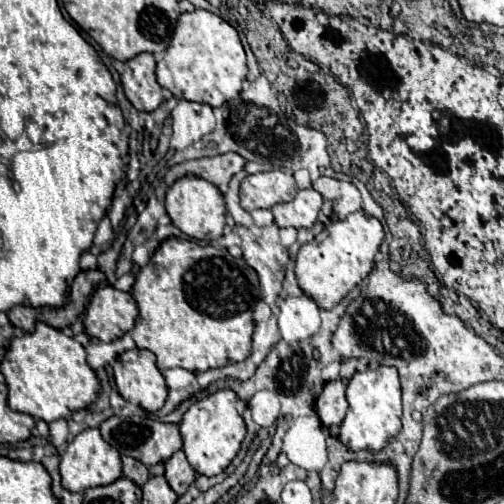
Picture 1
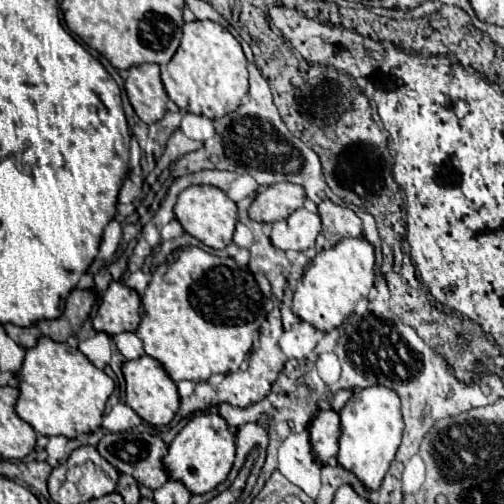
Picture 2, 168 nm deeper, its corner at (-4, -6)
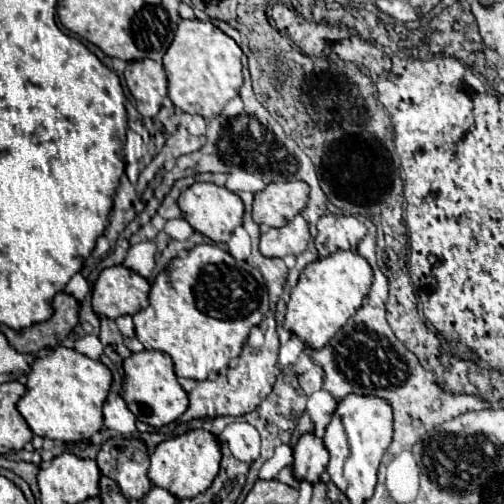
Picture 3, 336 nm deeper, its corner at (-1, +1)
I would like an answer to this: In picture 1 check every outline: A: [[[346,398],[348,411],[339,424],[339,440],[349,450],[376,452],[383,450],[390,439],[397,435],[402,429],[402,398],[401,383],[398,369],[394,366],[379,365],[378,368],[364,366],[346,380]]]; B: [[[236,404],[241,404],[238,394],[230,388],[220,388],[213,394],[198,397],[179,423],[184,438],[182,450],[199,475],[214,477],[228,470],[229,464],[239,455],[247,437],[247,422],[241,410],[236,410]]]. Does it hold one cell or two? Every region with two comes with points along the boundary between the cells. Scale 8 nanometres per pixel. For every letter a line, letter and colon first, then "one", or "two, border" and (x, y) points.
A: one
B: one

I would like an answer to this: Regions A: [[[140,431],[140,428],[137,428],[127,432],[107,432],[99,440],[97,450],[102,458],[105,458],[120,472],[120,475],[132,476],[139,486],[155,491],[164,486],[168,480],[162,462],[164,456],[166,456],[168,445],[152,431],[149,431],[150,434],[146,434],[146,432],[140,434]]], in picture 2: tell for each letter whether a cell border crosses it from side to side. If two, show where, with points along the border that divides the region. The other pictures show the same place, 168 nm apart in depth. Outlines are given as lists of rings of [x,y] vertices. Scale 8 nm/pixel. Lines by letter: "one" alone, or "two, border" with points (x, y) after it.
A: one

